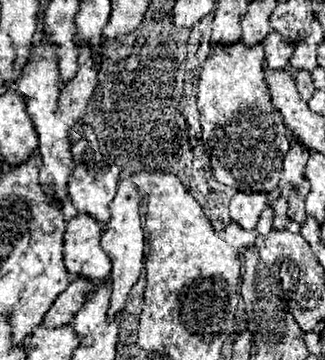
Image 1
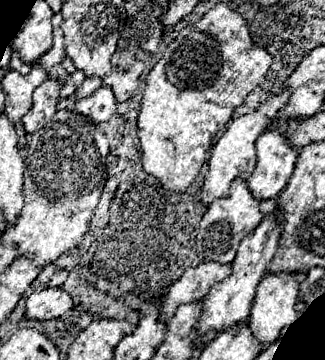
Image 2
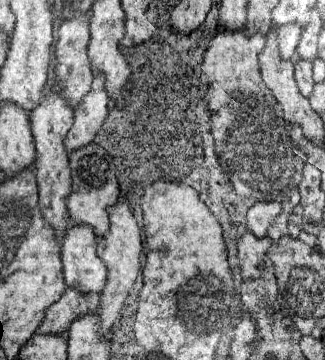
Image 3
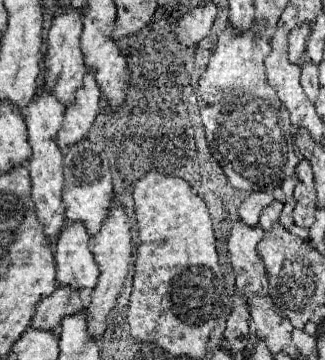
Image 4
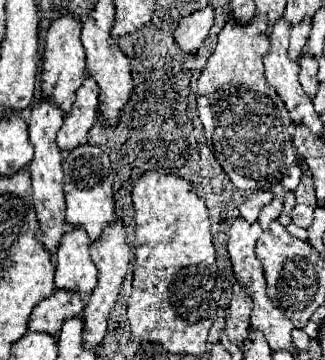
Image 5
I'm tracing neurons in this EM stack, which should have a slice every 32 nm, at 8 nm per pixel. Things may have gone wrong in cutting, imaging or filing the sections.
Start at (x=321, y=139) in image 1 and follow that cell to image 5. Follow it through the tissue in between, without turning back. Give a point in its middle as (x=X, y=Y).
(x=282, y=73)

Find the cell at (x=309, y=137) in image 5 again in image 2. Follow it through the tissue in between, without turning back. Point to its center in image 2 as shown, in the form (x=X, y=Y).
(x=18, y=88)

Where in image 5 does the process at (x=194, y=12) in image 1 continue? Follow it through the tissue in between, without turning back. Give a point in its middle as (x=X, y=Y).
(x=192, y=32)

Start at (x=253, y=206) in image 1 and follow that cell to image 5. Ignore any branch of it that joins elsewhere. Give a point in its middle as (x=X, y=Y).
(x=250, y=211)

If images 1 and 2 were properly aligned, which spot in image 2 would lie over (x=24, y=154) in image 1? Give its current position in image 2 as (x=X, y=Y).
(x=275, y=282)

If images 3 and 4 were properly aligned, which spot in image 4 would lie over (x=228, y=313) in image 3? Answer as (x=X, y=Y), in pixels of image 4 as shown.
(x=221, y=306)

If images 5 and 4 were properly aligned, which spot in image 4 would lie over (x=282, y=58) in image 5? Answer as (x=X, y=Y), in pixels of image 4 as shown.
(x=282, y=58)

